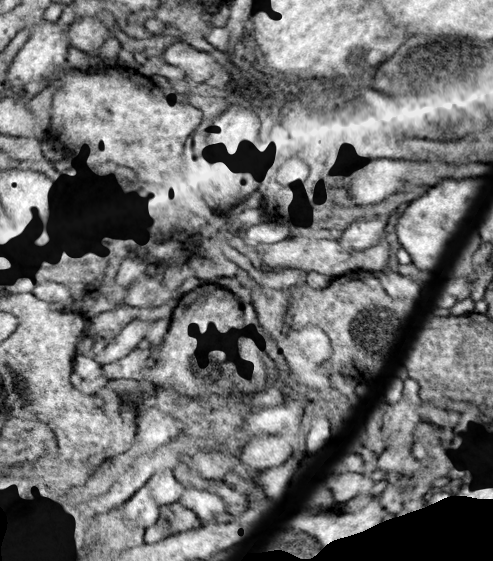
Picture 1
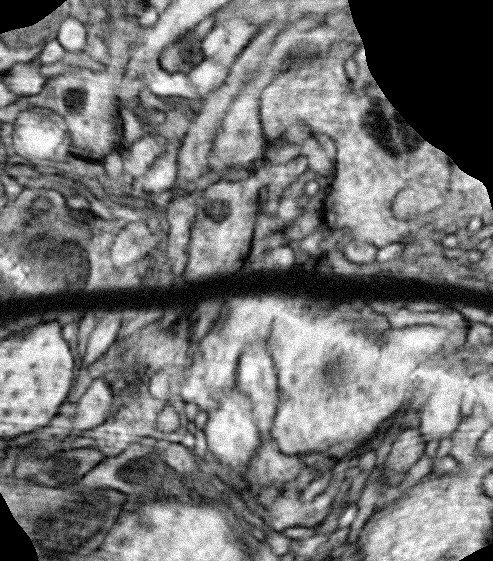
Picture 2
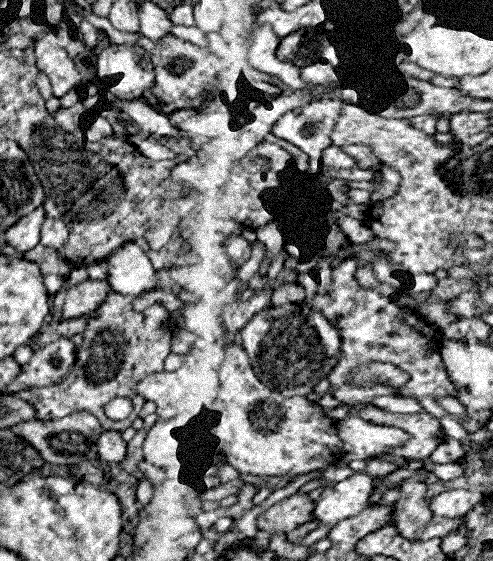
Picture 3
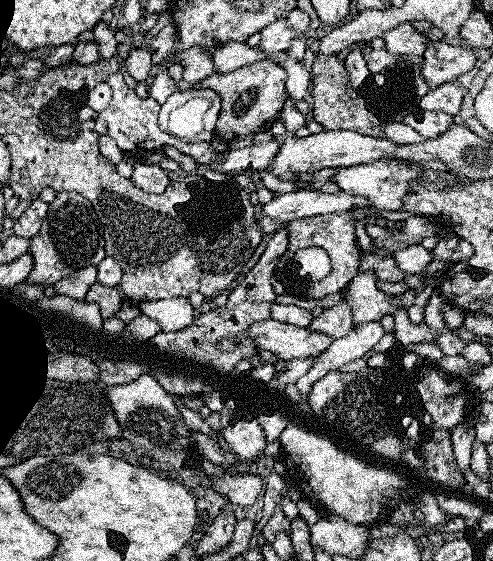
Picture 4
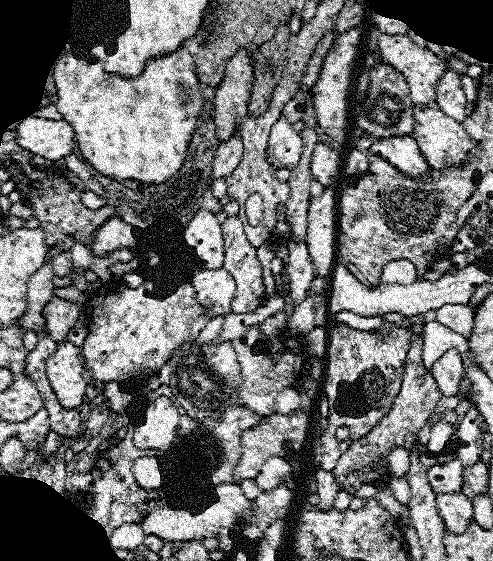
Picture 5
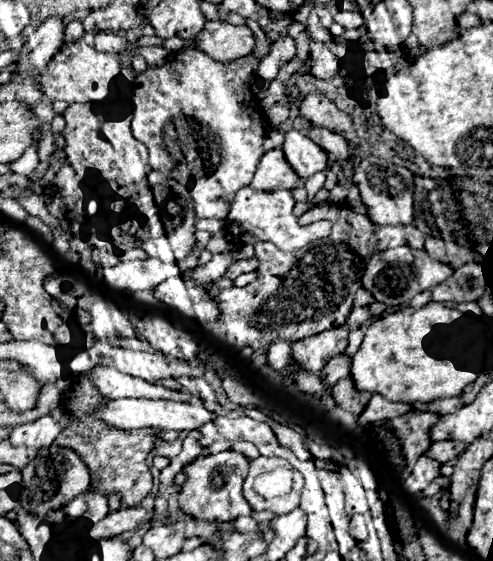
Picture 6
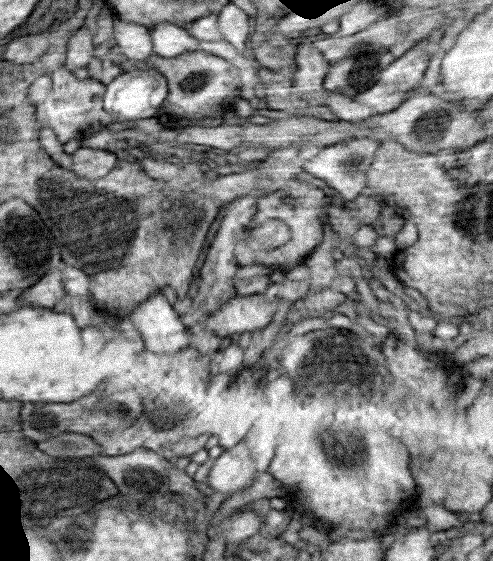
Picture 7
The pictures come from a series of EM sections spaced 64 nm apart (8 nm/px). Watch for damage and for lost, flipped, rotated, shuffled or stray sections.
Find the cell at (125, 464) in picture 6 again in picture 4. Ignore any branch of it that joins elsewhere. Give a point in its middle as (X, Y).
(336, 106)

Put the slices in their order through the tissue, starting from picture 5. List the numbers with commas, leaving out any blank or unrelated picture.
5, 1, 2, 3, 7, 4, 6

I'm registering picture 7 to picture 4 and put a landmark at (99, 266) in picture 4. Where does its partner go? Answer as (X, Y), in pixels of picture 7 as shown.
(58, 273)

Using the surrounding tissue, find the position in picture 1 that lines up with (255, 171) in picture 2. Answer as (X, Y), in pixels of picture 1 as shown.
(154, 384)

